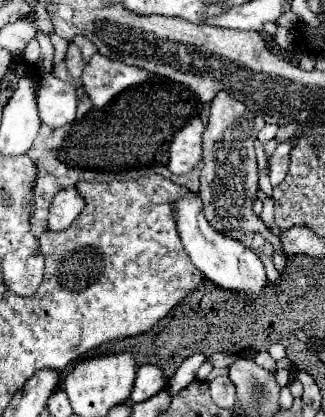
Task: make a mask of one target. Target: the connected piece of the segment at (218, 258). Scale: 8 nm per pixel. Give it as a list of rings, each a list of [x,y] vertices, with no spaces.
[[[186,192],[184,196],[180,196],[172,204],[172,210],[176,214],[176,226],[178,226],[178,234],[180,234],[180,240],[184,244],[186,254],[190,256],[192,264],[198,270],[202,270],[202,274],[208,280],[212,280],[216,286],[220,286],[224,290],[244,292],[250,298],[260,294],[260,290],[268,284],[268,278],[266,278],[266,272],[264,272],[260,258],[256,256],[254,250],[250,250],[240,240],[224,236],[222,232],[218,232],[210,226],[210,222],[204,216],[202,198],[196,192]]]

